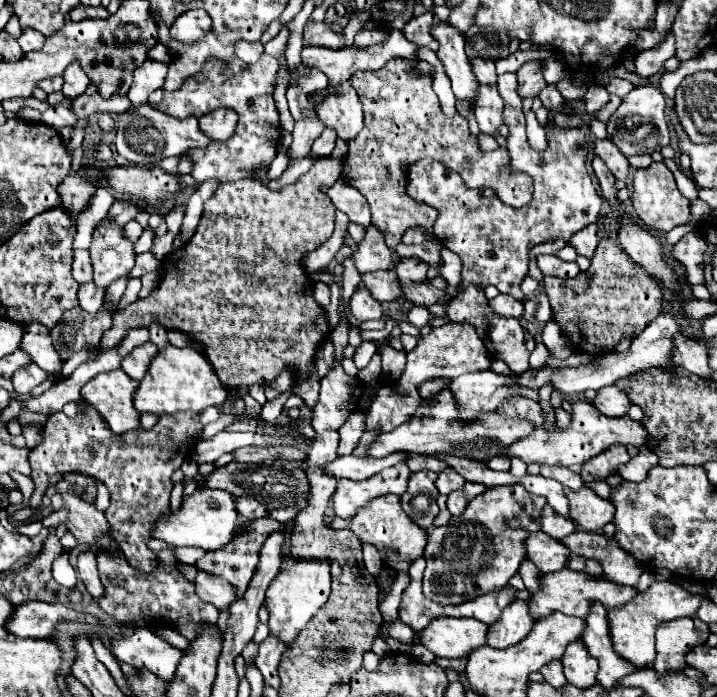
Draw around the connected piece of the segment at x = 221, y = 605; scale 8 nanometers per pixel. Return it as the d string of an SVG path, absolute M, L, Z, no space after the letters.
M198 569L194 587L196 587L196 595L202 601L212 603L218 609L226 609L236 601L236 589L232 589L232 585L228 585L228 581L224 581L218 575L210 575Z

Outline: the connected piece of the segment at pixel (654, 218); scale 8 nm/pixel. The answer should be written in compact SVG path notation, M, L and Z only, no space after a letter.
M652 163L646 169L634 171L630 199L632 199L632 209L636 211L636 217L640 219L642 227L648 231L666 233L666 229L674 229L678 225L690 223L690 203L678 191L674 177L664 163Z

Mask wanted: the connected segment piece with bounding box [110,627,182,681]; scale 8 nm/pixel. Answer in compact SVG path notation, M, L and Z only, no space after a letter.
M136 627L130 637L112 637L112 653L118 661L136 669L146 667L162 679L172 679L172 673L182 657L182 651L156 637L148 627Z

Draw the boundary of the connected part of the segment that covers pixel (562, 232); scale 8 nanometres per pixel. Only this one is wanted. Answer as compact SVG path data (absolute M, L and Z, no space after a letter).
M504 73L498 77L500 95L506 101L504 123L510 129L506 143L512 165L516 165L520 171L528 171L538 187L538 197L534 197L524 211L508 209L496 201L496 195L490 189L468 189L456 171L428 157L408 167L408 195L438 209L438 219L434 225L436 239L462 259L464 269L474 269L474 275L462 275L464 287L474 283L480 283L482 287L494 285L500 293L512 293L518 301L524 301L520 283L528 273L530 247L552 237L570 239L586 225L598 221L602 203L586 167L588 147L584 149L584 131L578 127L560 129L550 117L548 125L544 127L548 139L546 151L540 153L532 149L526 139L522 99L516 87L518 79L514 73Z

